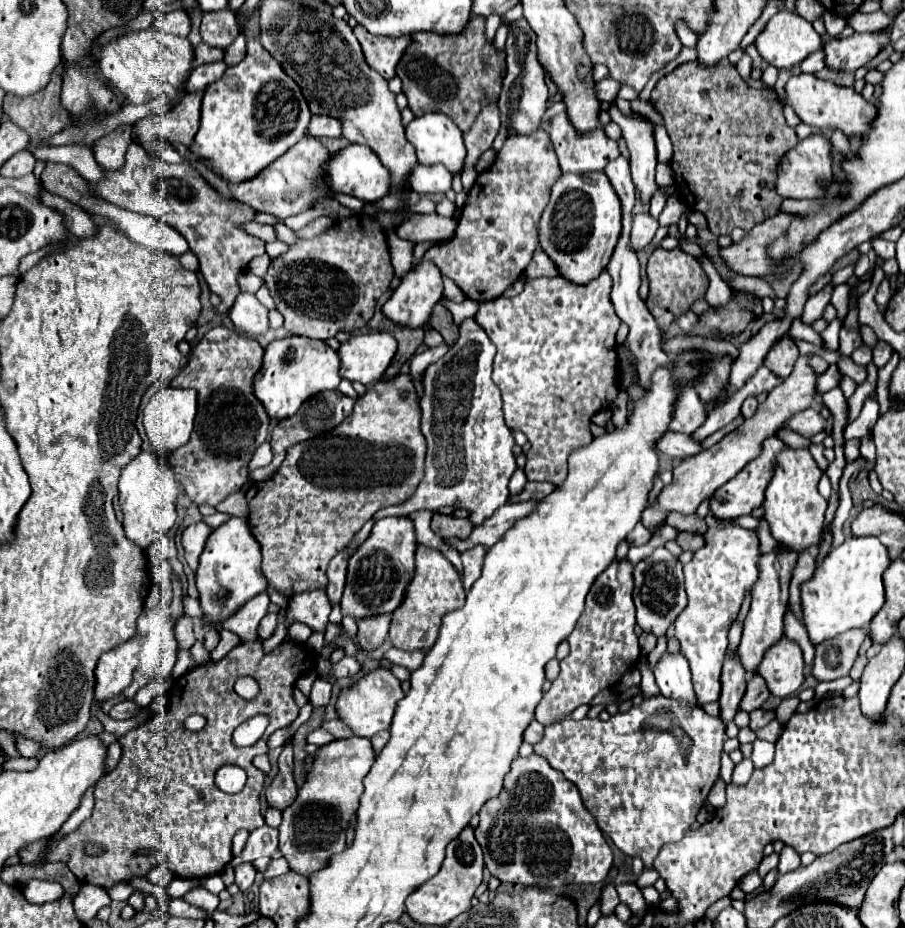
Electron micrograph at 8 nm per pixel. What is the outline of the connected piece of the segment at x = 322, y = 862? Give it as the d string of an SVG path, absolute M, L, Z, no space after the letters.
M358 736L334 740L326 744L324 750L316 756L314 774L306 778L292 806L284 810L284 820L278 828L280 852L288 860L290 870L302 876L312 876L314 872L322 870L334 854L346 850L346 832L356 818L360 796L364 794L362 780L374 760L376 754L372 742Z

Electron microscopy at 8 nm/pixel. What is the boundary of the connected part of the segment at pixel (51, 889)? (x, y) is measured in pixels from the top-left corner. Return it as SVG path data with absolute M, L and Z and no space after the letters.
M30 880L28 884L24 884L22 892L30 902L44 904L56 900L56 894L62 894L62 886L58 882L48 882L48 880Z

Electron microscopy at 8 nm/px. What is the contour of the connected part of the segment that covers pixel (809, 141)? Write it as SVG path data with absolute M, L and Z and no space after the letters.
M810 134L808 138L800 140L798 146L788 150L780 160L776 190L784 198L824 198L830 178L832 178L830 138L824 134Z

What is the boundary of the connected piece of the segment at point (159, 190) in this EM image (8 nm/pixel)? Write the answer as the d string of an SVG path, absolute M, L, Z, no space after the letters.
M136 142L128 146L124 168L118 172L106 172L106 180L92 186L102 198L116 206L136 210L138 214L150 214L176 228L186 238L190 250L198 256L200 272L210 292L222 298L220 312L228 312L236 298L238 274L248 268L252 258L266 252L266 242L244 230L244 224L252 222L258 214L252 206L234 198L224 198L190 164L166 164L150 158Z

